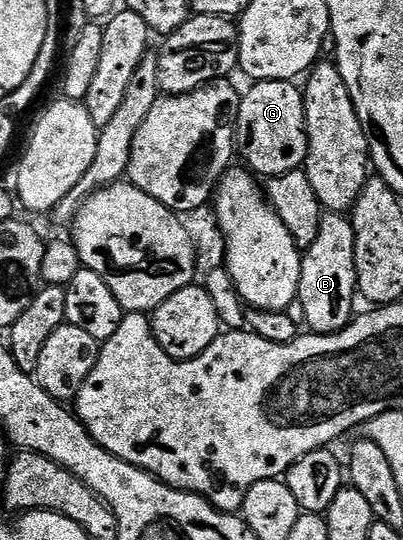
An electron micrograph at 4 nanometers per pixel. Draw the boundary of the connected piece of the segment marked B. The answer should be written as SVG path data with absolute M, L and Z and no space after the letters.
M325 212L320 218L318 239L303 250L300 259L298 304L304 312L304 325L313 333L337 333L354 316L356 287L356 240L351 220L342 213Z

